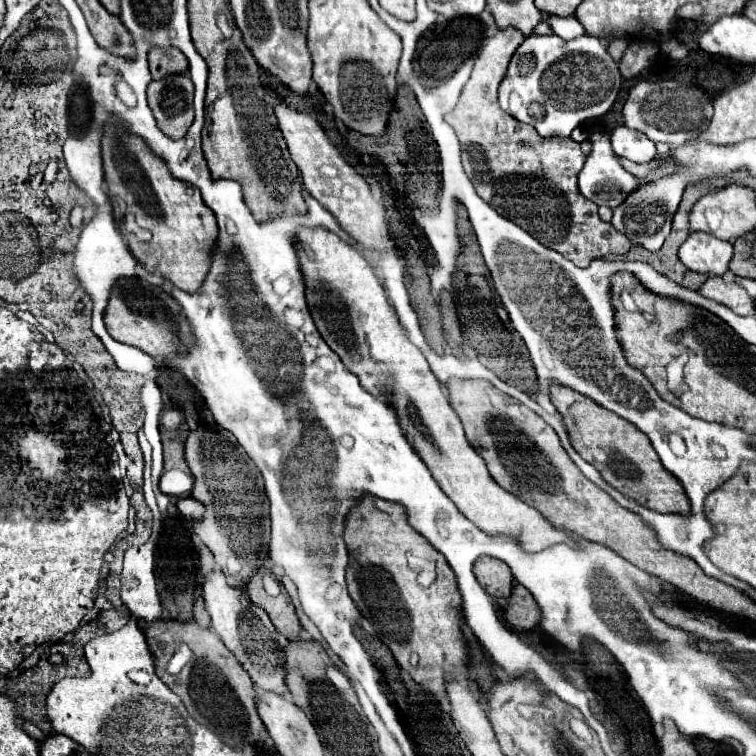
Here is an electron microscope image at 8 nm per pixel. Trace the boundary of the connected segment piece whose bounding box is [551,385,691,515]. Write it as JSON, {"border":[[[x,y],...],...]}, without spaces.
{"border":[[[553,385],[551,401],[563,415],[575,451],[587,463],[591,463],[609,485],[647,509],[679,515],[691,513],[691,505],[683,485],[661,465],[649,437],[643,431],[639,431],[635,425],[621,419],[613,411],[599,407],[589,397],[583,397],[573,389],[565,389],[561,385]]]}

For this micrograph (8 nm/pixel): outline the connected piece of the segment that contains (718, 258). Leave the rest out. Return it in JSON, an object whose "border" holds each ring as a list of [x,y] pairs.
{"border":[[[691,233],[679,249],[681,263],[697,273],[723,275],[729,269],[733,245],[719,241],[709,233]]]}

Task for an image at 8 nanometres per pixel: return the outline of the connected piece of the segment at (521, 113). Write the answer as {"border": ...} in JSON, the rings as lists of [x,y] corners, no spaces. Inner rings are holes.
{"border":[[[533,35],[515,51],[499,87],[503,111],[529,123],[541,137],[569,137],[587,119],[605,115],[621,89],[621,73],[607,47],[591,35],[565,41],[557,35]]]}

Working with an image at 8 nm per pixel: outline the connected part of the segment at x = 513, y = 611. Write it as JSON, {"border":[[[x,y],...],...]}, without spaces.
{"border":[[[513,585],[511,597],[507,599],[505,605],[505,619],[511,627],[515,629],[533,629],[537,627],[539,619],[541,619],[541,611],[537,607],[537,603],[533,601],[531,593],[523,587],[523,585]]]}

